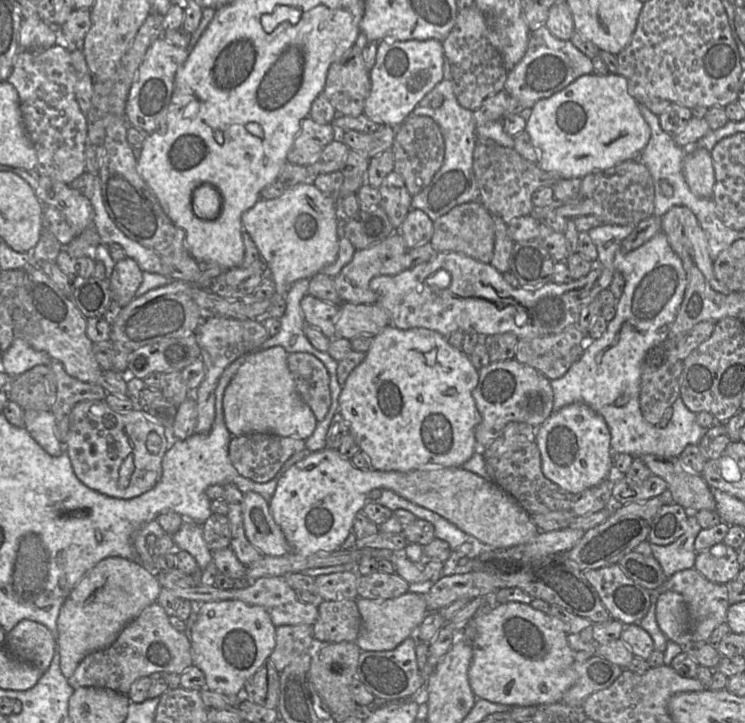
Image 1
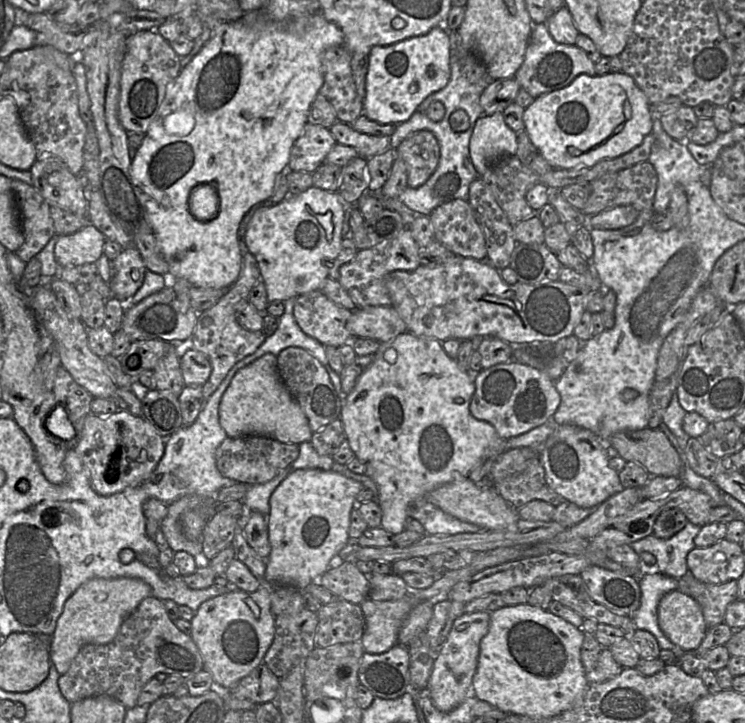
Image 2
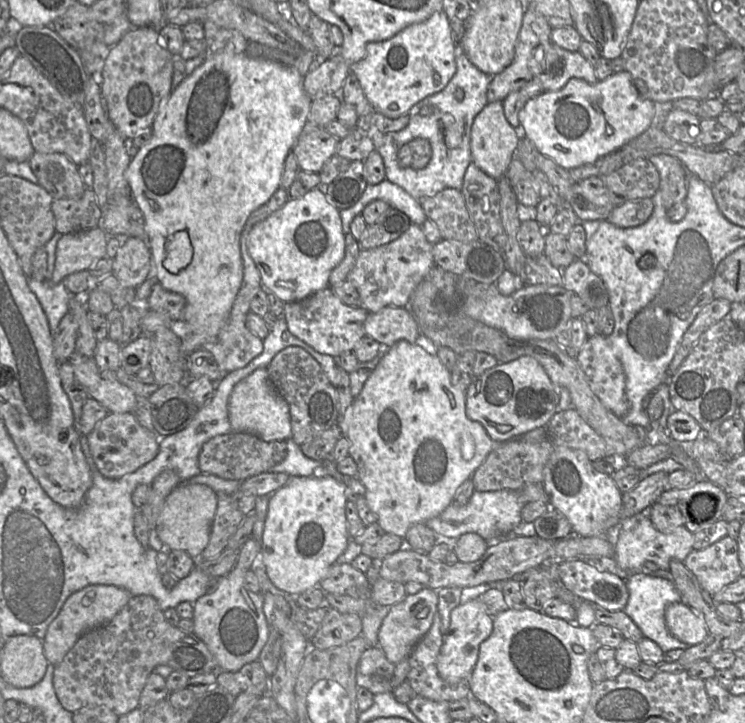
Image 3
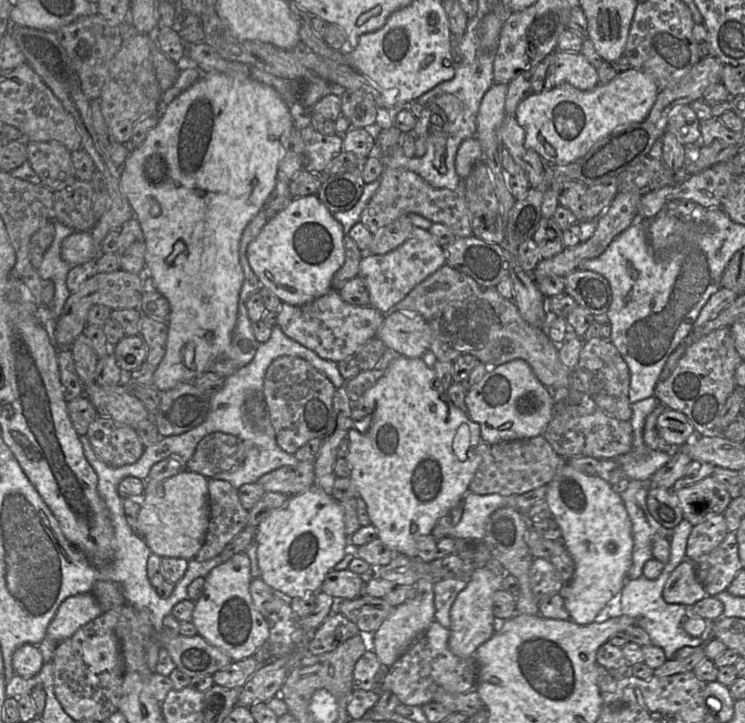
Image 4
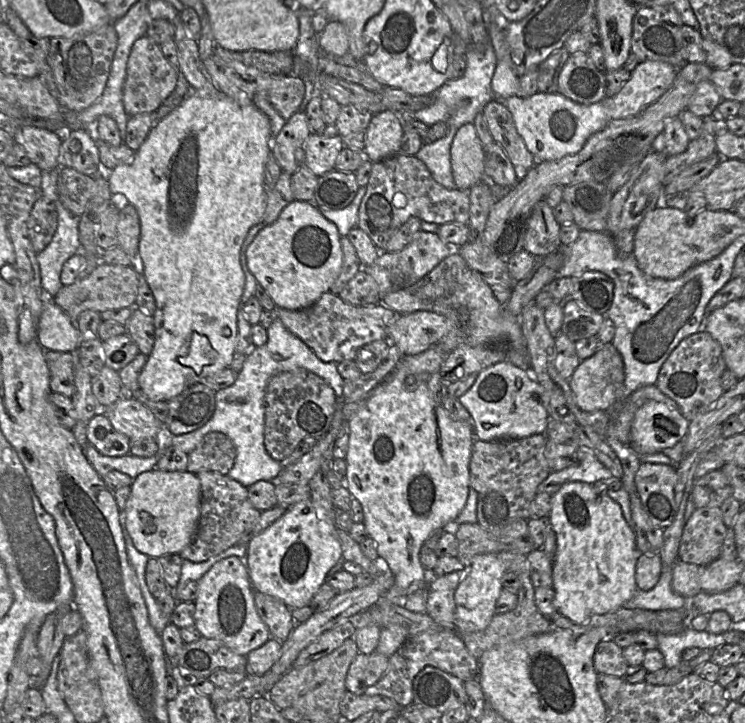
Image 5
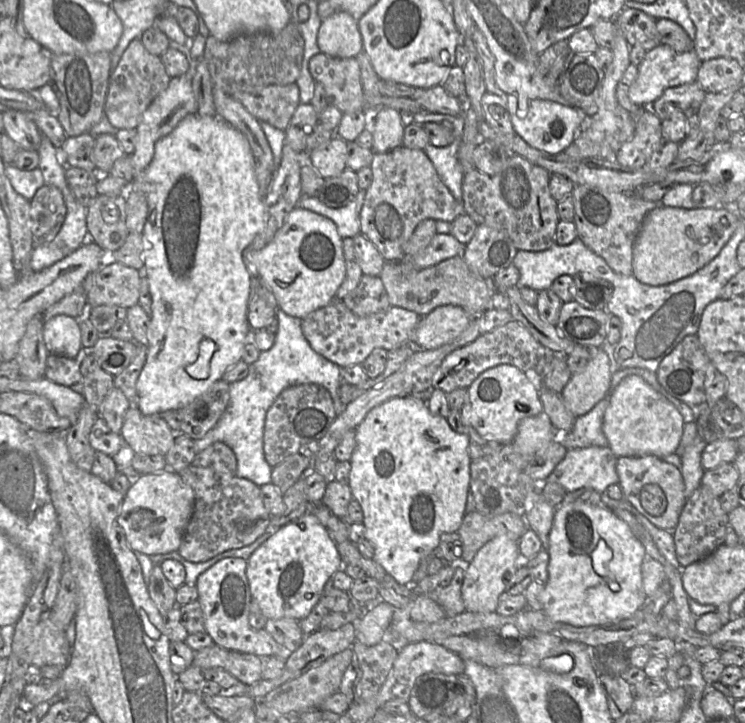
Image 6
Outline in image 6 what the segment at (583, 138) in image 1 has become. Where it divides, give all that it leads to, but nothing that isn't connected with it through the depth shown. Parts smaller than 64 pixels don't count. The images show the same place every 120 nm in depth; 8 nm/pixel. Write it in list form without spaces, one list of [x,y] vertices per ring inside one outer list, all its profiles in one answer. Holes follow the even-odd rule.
[[[660,44],[647,51],[638,65],[637,77],[629,86],[629,99],[638,106],[650,106],[666,89],[695,82],[700,64],[694,50],[677,52],[669,45]],[[506,94],[506,97],[507,109],[515,133],[529,146],[550,155],[564,151],[573,142],[585,116],[583,111],[572,105],[562,105],[543,99],[528,100],[526,111],[518,109],[519,101],[516,95]]]

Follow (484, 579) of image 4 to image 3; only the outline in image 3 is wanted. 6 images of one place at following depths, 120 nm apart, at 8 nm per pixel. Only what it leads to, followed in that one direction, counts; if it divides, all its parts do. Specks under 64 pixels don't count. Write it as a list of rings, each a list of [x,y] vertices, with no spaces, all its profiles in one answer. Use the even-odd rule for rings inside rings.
[[[479,599],[460,603],[451,611],[450,626],[437,658],[437,670],[440,677],[449,684],[456,684],[469,678],[478,660],[480,644],[493,631],[493,616],[486,605]]]

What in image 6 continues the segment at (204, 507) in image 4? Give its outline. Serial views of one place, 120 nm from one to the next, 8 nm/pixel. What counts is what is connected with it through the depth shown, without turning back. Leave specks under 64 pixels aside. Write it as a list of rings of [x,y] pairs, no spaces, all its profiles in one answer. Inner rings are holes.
[[[175,471],[142,474],[125,494],[118,523],[129,547],[146,555],[177,551],[194,508],[194,491]]]

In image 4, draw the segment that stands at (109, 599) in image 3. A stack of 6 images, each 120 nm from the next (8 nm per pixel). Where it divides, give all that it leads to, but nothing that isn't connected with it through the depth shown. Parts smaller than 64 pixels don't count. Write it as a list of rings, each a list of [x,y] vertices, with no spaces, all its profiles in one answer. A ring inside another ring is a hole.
[[[91,592],[69,597],[57,610],[47,628],[46,637],[60,643],[71,638],[80,628],[102,613],[98,600]]]

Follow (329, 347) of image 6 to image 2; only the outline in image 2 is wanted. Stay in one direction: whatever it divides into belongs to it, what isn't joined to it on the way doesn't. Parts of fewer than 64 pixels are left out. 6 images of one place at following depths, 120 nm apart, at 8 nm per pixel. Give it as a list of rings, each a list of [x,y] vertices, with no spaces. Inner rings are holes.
[[[315,290],[296,297],[294,318],[301,330],[324,346],[340,347],[352,340],[347,322],[352,311]]]

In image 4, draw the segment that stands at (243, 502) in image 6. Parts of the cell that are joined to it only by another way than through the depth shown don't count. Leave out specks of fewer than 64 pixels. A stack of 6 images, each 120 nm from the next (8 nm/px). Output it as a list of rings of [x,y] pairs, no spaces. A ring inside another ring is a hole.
[[[208,478],[209,524],[205,541],[195,556],[203,562],[219,556],[226,545],[247,525],[249,511],[241,504],[238,489],[230,483]]]

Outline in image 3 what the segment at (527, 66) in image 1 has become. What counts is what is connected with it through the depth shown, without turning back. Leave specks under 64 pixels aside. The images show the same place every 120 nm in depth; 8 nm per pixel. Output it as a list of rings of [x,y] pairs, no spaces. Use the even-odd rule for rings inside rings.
[[[554,43],[543,50],[533,52],[529,67],[533,78],[538,78],[544,91],[557,91],[571,78],[579,78],[590,84],[598,81],[595,67],[580,51],[570,52]]]

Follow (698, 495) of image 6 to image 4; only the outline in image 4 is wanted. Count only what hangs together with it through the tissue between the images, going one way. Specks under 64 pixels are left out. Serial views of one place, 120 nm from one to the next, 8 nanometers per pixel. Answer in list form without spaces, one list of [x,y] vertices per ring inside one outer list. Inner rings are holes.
[[[722,514],[694,525],[687,539],[686,559],[697,561],[701,556],[708,554],[724,540],[728,532]]]

